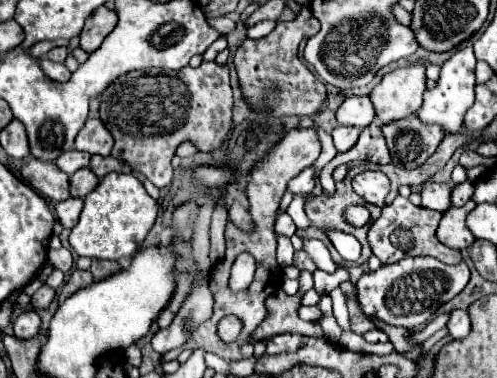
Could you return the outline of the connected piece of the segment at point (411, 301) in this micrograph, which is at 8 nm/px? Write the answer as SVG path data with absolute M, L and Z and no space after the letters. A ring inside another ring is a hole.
M406 257L394 265L382 265L378 271L364 273L358 283L358 305L366 317L374 317L388 325L412 327L410 323L422 325L430 321L430 315L438 311L444 303L456 297L468 283L470 271L462 261L458 265L444 265L434 257ZM410 317L418 317L410 321Z

